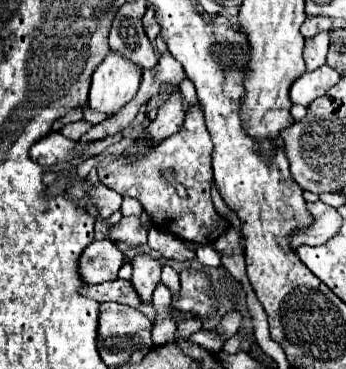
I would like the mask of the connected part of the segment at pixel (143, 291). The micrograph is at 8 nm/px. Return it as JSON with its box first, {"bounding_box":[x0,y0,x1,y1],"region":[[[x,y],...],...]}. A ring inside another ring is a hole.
{"bounding_box":[131,253,161,303],"region":[[[137,253],[135,259],[131,261],[131,265],[133,265],[131,283],[137,289],[137,293],[141,295],[141,299],[145,299],[149,303],[153,289],[161,281],[161,263],[159,263],[159,259],[153,259],[149,253]]]}

